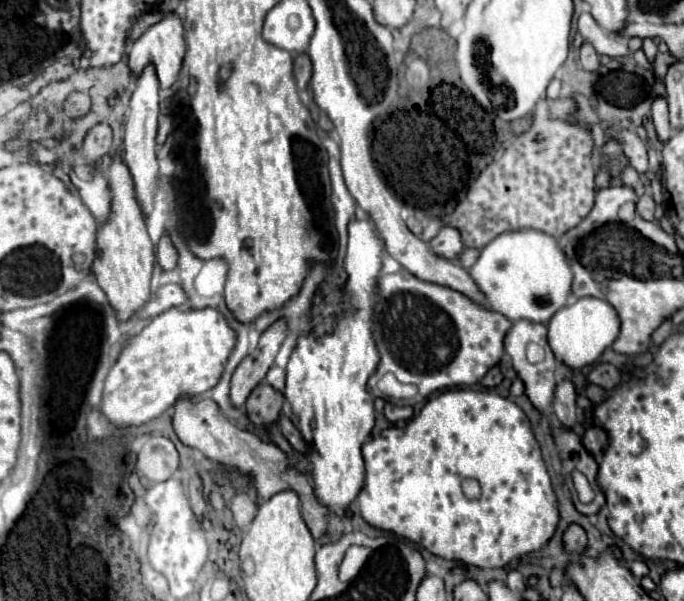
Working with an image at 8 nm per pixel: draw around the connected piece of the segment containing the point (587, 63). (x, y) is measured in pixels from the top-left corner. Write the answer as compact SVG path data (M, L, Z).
M584 41L582 47L580 47L580 51L578 51L578 57L580 57L580 65L582 65L584 69L588 69L588 71L598 69L598 53L596 53L596 49L592 47L592 43Z

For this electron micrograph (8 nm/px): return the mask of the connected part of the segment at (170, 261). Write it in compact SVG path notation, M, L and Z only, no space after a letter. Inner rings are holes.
M164 233L162 239L160 239L160 243L158 243L156 259L158 259L158 265L160 265L164 271L172 271L172 269L178 265L178 251L176 251L172 239L168 237L168 233Z

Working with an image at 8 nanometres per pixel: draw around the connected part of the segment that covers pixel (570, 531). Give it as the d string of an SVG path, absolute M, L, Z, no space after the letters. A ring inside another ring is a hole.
M570 525L566 529L566 533L564 533L564 547L566 547L566 551L576 551L576 545L578 545L578 551L584 549L584 545L586 545L586 533L578 525Z

